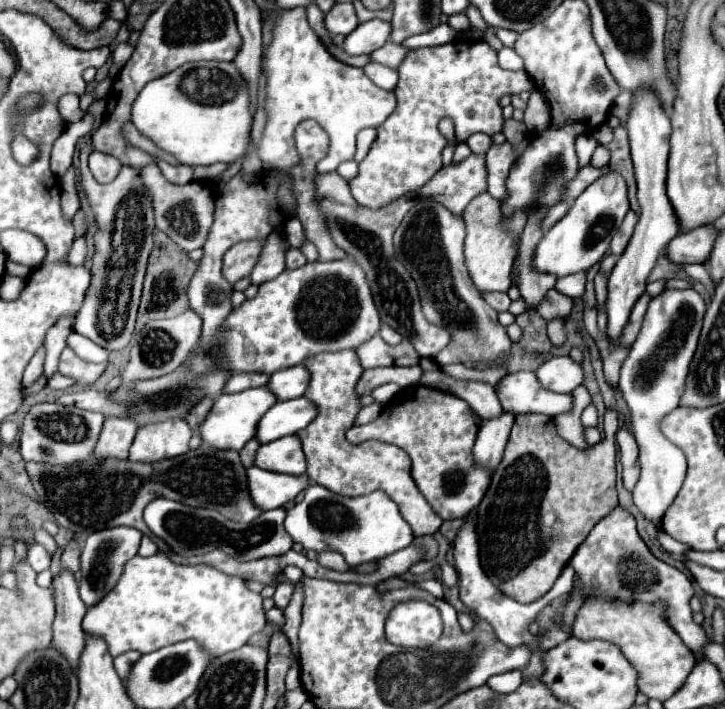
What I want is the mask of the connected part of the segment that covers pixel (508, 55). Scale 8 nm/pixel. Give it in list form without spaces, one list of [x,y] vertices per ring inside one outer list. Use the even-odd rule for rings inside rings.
[[[503,47],[503,49],[499,51],[499,65],[501,65],[503,69],[511,69],[511,71],[523,69],[521,57],[519,57],[511,47]]]

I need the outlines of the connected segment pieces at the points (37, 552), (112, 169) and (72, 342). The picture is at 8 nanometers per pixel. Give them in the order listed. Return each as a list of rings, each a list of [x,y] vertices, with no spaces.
[[[33,543],[31,547],[29,547],[29,565],[37,571],[37,573],[41,573],[41,571],[45,571],[45,569],[49,569],[49,565],[51,565],[51,557],[47,555],[47,551],[43,549],[43,545],[39,545],[39,543]]]
[[[101,151],[91,153],[91,173],[99,183],[113,181],[117,177],[119,169],[121,169],[121,163],[117,161],[117,157],[111,157]]]
[[[71,333],[67,337],[67,345],[85,361],[91,361],[91,363],[105,363],[107,357],[109,357],[109,351],[99,347],[99,345],[93,345],[87,337],[79,335],[79,333]]]

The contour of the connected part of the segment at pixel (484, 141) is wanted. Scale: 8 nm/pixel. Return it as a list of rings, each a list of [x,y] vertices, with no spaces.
[[[475,133],[475,135],[471,135],[465,143],[471,147],[473,153],[485,155],[485,153],[489,151],[489,147],[491,147],[491,137],[485,135],[485,133]]]

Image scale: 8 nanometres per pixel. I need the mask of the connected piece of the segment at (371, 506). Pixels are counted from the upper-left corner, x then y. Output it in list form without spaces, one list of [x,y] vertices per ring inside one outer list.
[[[311,485],[301,503],[293,505],[285,517],[285,531],[303,551],[337,551],[351,567],[379,561],[413,543],[411,525],[401,517],[399,507],[383,491],[359,497],[341,497],[321,485]]]

